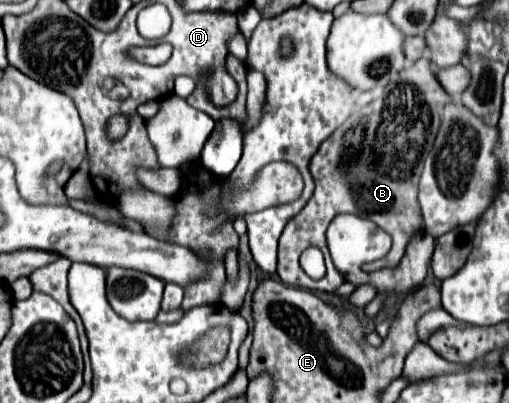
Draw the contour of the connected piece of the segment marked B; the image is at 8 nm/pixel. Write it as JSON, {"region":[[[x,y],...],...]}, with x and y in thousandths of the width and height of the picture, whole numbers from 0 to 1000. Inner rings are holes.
{"region":[[[831,141],[804,171],[792,171],[784,191],[756,216],[749,246],[694,280],[646,345],[631,355],[611,395],[619,479],[572,543],[548,593],[544,677],[556,702],[650,727],[678,697],[658,667],[639,598],[639,573],[666,529],[713,529],[713,538],[733,543],[772,593],[768,623],[749,648],[713,658],[713,672],[729,677],[752,663],[772,667],[784,658],[804,593],[827,568],[831,553],[819,499],[819,454],[831,424],[831,400],[851,365],[866,305],[866,270],[882,251],[890,246],[855,196],[843,146]],[[611,608],[627,613],[639,633],[642,682],[627,697],[611,692],[587,658],[587,633]]]}

